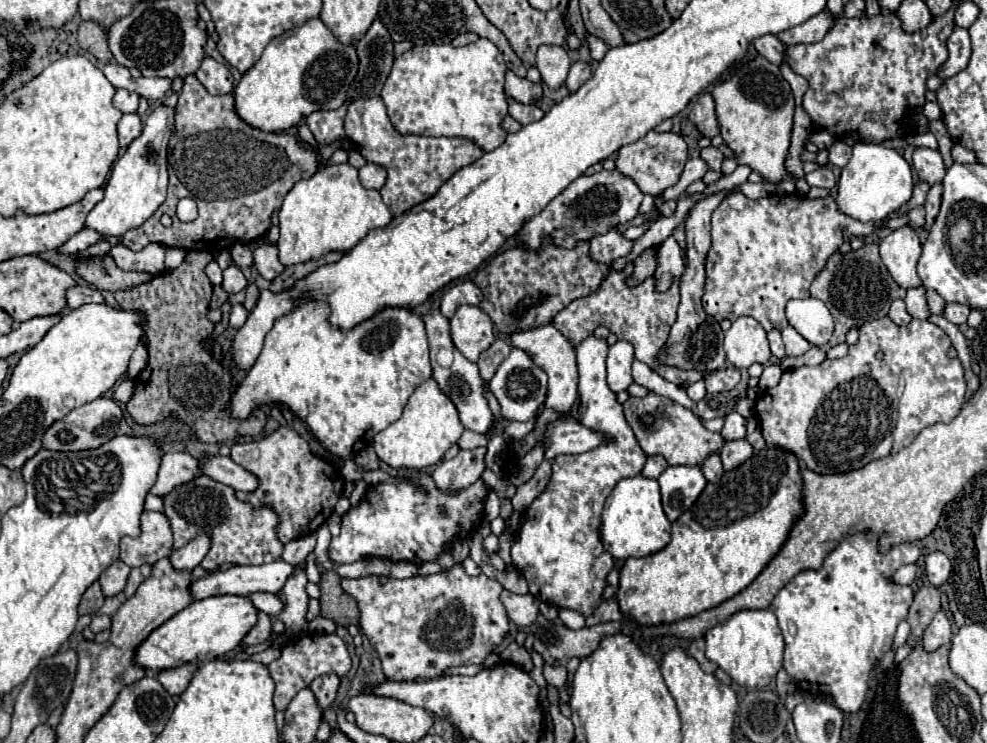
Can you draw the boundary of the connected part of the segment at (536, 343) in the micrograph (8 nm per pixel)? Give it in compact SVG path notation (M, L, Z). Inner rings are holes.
M547 325L547 327L537 327L535 331L511 335L511 345L517 349L523 349L547 373L549 381L547 381L545 407L567 413L577 397L577 383L579 383L579 373L577 373L577 363L575 363L575 347L571 345L571 341L559 329L555 329L553 325Z

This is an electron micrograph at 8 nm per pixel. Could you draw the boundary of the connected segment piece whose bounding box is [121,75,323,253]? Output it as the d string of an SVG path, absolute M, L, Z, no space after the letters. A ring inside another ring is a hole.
M187 75L185 79L185 85L177 101L175 121L177 121L177 131L169 143L169 169L173 173L169 179L169 193L165 203L141 227L131 229L121 237L121 243L133 251L139 251L149 243L159 243L165 247L181 247L187 251L195 249L195 251L217 253L231 247L233 243L215 243L215 241L253 243L269 231L271 213L281 207L283 195L287 195L293 183L311 177L323 163L321 157L315 151L305 149L297 141L297 137L287 133L265 133L257 127L247 125L235 111L233 95L219 95L219 97L209 95L207 89L195 79L195 75ZM183 197L193 197L199 205L199 217L193 223L181 223L175 217L175 205ZM161 215L171 215L173 225L163 227L159 221Z

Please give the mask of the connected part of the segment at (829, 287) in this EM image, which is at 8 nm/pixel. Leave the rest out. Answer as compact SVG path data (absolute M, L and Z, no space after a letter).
M867 243L861 249L849 251L849 253L839 253L839 251L833 253L827 265L823 267L823 271L811 283L811 297L821 299L829 307L835 319L835 333L833 333L833 339L829 341L831 347L845 343L845 335L849 329L853 327L857 329L863 323L885 317L891 303L895 299L903 299L905 293L907 291L899 287L889 275L889 271L881 265L877 243Z

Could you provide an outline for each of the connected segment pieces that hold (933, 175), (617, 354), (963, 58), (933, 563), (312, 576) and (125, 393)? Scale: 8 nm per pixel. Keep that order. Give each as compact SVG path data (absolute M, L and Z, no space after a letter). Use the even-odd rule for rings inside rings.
M915 149L913 153L913 167L921 181L925 181L929 187L943 183L945 177L945 165L939 151L933 149Z
M617 341L613 347L609 347L607 355L607 385L611 391L619 393L625 391L631 383L631 365L635 361L633 345L627 341Z
M955 27L947 39L947 49L948 58L939 71L939 77L953 77L967 67L971 57L971 39L967 29Z
M931 553L925 557L925 573L933 587L941 587L951 573L951 561L943 553Z
M313 553L307 557L307 569L305 569L305 575L307 575L309 581L319 583L321 573L319 573L319 567L317 567L317 563L315 563L315 555L313 555Z
M123 379L123 381L119 383L119 387L115 389L115 393L113 393L113 399L115 399L117 403L125 405L125 403L131 399L131 395L133 395L133 381Z

